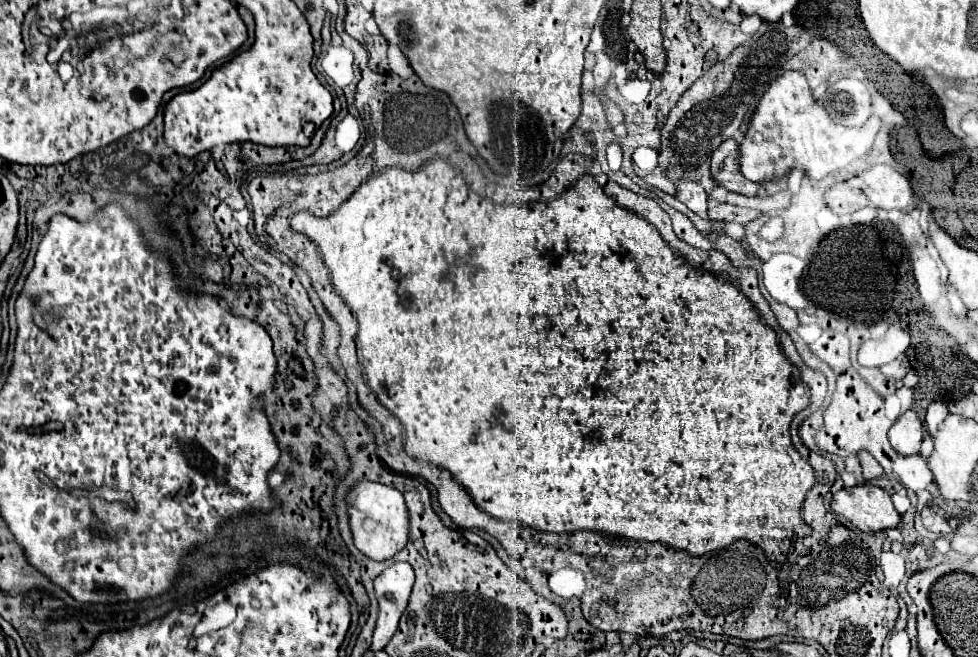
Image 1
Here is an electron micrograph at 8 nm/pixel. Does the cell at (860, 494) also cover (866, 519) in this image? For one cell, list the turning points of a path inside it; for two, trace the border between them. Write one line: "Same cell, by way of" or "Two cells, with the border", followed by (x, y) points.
Same cell, by way of (865, 518)

